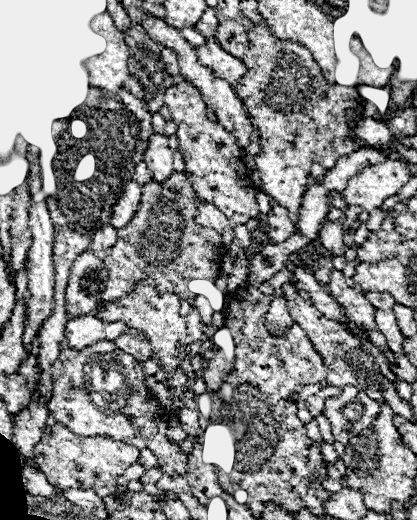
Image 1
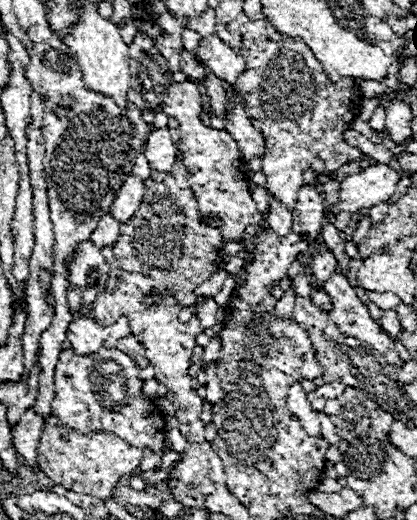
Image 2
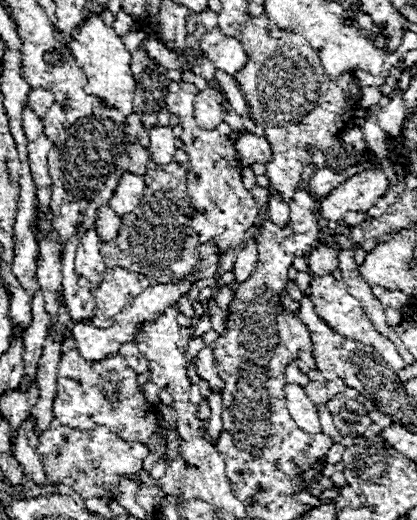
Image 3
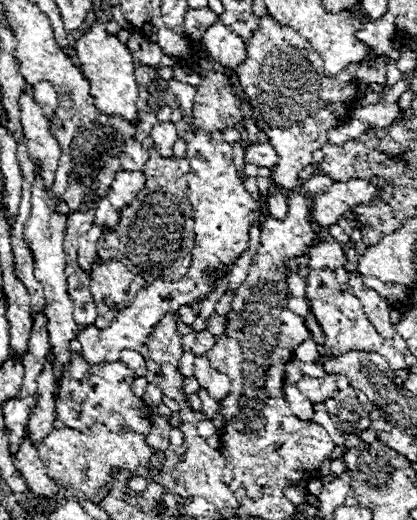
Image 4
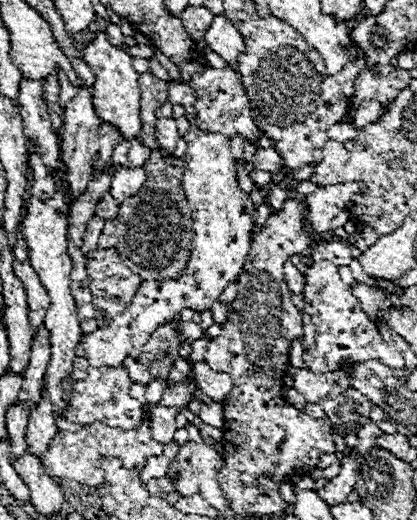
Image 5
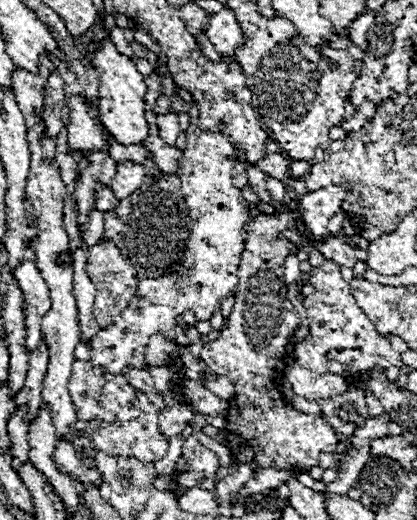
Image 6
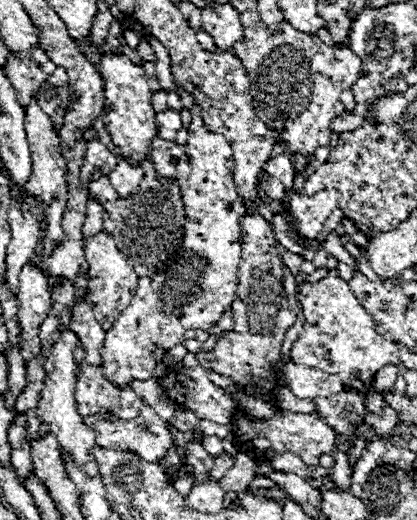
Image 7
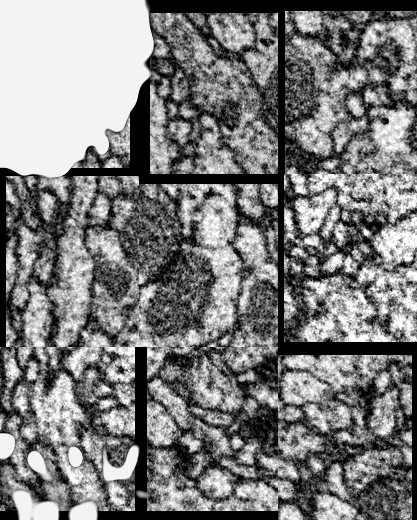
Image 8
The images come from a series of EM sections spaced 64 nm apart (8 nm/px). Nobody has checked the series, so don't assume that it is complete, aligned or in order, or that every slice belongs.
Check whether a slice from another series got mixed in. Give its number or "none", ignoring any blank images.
none

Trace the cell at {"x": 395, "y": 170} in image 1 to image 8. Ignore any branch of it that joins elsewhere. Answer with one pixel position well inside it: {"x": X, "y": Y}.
{"x": 311, "y": 215}

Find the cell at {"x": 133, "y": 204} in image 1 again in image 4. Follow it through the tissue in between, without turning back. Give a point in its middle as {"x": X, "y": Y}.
{"x": 126, "y": 186}

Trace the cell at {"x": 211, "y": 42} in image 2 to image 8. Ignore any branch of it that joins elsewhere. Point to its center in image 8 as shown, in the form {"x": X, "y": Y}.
{"x": 235, "y": 33}

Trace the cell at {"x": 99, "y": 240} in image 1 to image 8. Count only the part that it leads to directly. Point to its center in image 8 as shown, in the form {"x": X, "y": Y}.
{"x": 108, "y": 183}

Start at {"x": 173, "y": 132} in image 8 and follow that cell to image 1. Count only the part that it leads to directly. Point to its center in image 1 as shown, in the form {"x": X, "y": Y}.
{"x": 159, "y": 156}

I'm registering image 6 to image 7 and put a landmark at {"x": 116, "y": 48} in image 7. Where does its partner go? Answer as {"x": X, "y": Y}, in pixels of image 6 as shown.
{"x": 116, "y": 48}

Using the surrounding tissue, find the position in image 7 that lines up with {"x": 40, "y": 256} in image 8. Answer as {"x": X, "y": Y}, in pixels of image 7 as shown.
{"x": 35, "y": 254}

